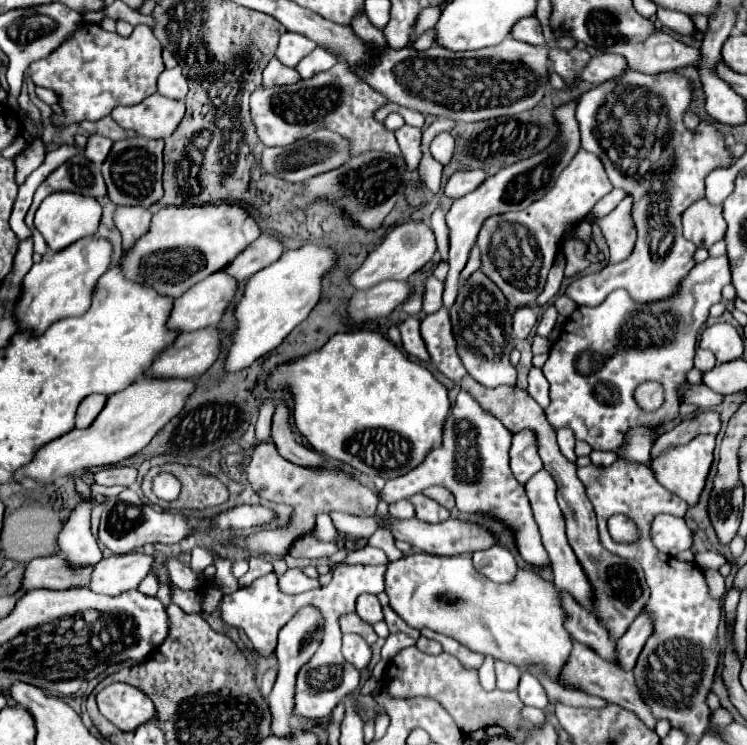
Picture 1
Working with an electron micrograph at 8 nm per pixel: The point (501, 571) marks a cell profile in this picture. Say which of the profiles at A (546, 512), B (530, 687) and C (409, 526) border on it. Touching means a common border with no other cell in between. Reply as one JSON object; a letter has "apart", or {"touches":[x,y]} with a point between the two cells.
{"A":"apart","B":"apart","C":{"touches":[483,549]}}

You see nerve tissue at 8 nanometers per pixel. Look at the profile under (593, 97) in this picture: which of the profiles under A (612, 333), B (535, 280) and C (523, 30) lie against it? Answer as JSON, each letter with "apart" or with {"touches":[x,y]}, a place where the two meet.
{"A":{"touches":[635,299]},"B":{"touches":[601,163]},"C":"apart"}

